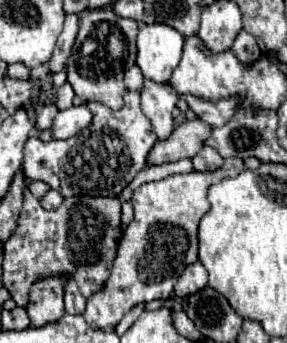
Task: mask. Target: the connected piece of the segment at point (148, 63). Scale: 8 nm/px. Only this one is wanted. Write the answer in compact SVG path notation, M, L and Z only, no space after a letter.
M143 24L137 36L137 66L147 80L167 84L181 60L183 36L165 24Z

